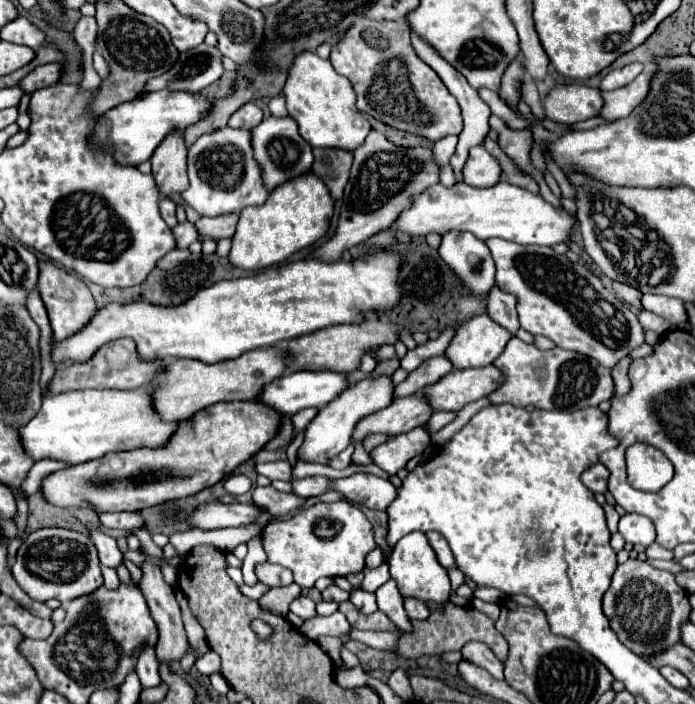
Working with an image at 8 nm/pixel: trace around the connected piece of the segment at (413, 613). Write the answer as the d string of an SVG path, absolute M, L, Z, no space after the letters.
M405 598L405 610L411 620L427 620L431 614L429 608L425 606L425 602L415 600L415 598Z

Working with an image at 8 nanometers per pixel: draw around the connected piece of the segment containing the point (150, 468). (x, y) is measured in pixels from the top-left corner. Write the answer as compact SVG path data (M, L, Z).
M249 400L249 402L221 402L213 404L209 408L199 410L195 416L189 420L183 420L175 436L167 442L163 448L147 450L129 450L129 452L111 452L105 454L103 458L89 460L83 464L75 464L71 468L59 470L55 474L49 474L43 480L43 496L49 504L61 506L61 508L91 508L95 512L123 512L123 510L143 510L167 500L177 500L185 498L191 494L197 494L203 488L209 488L217 484L219 480L227 478L239 464L251 460L263 446L269 442L271 434L275 434L275 426L279 426L279 414L277 410L269 408L267 404L259 400Z

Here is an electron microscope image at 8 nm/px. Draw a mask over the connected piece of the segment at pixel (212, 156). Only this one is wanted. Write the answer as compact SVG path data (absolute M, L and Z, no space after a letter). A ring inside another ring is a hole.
M229 126L213 132L203 134L189 150L189 188L181 194L185 204L195 208L201 216L223 216L231 212L241 212L247 206L261 206L269 192L263 188L261 180L261 168L253 160L253 148L251 148L251 132L249 130L233 130Z

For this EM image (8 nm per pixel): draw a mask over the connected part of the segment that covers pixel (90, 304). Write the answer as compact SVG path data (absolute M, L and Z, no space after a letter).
M39 262L37 290L45 302L47 312L49 312L49 320L51 320L51 328L53 328L53 340L57 340L57 342L61 342L61 340L69 338L71 334L77 334L79 330L83 330L83 326L87 326L87 322L91 322L91 318L95 316L97 308L95 308L95 300L93 300L89 288L75 274L69 274L51 262Z

